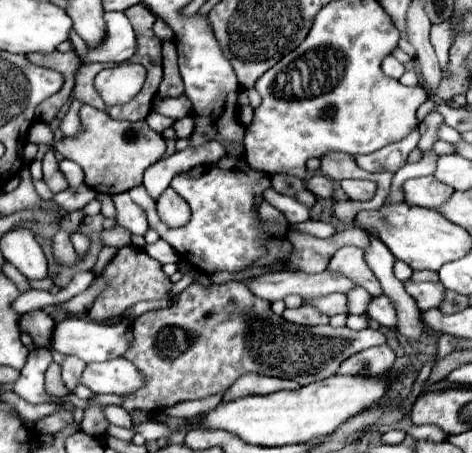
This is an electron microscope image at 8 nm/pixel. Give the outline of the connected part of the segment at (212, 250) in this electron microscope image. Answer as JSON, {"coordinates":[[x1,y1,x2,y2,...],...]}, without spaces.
{"coordinates":[[226,155,218,163,208,165,206,173,198,179,190,178,186,173,178,173,171,181,171,187,190,205,192,219,182,229,168,229,159,219,154,200,143,185,129,191,132,200,146,211,150,227,154,227,164,241,168,241,182,259,186,259,194,269,204,273,214,273,220,269,242,271,254,259,264,255,264,241,268,235,260,229,256,215,256,197,270,187,270,177,246,169,246,161,238,155]]}

